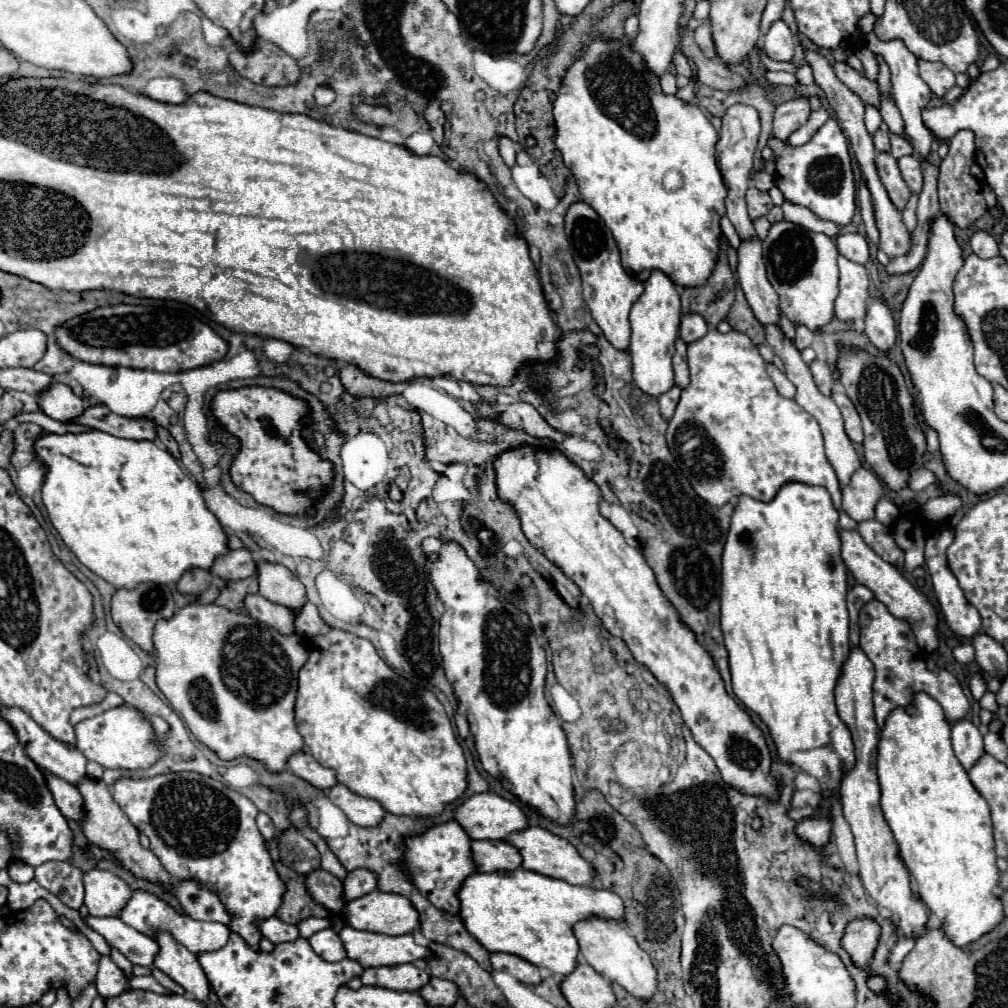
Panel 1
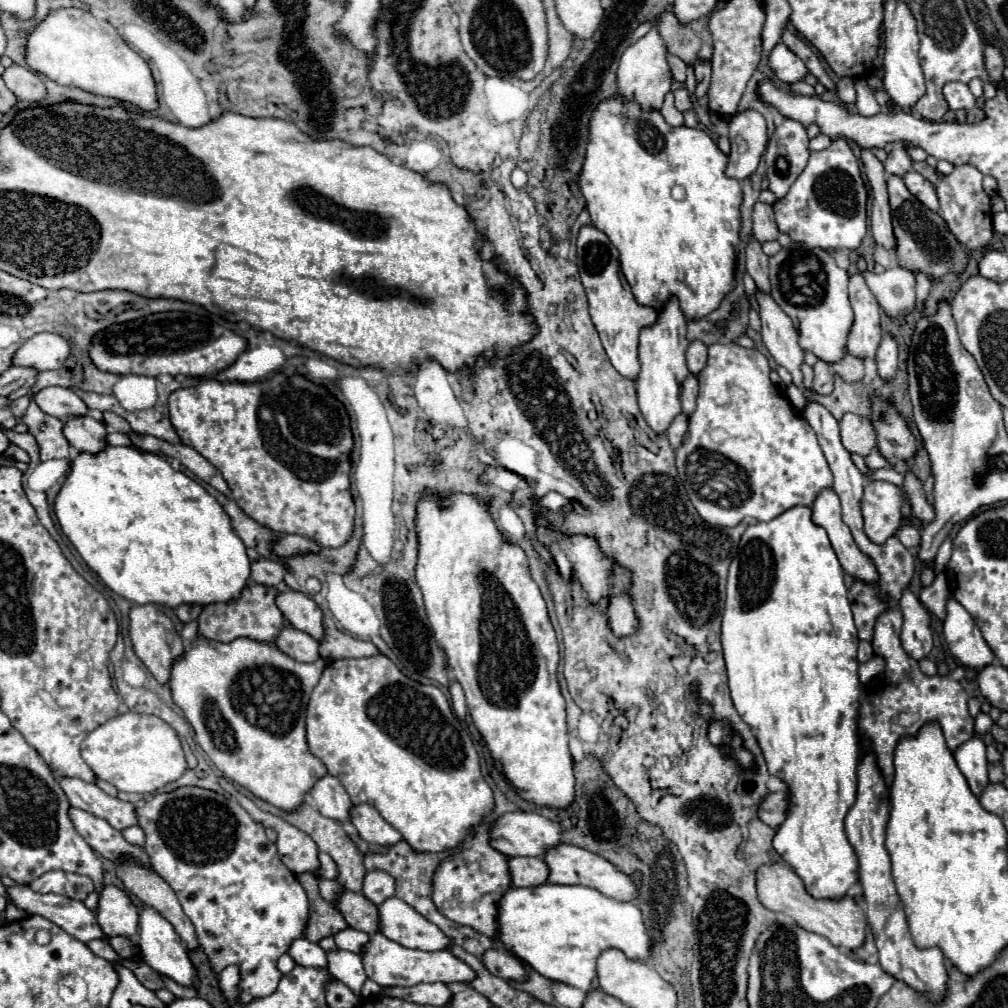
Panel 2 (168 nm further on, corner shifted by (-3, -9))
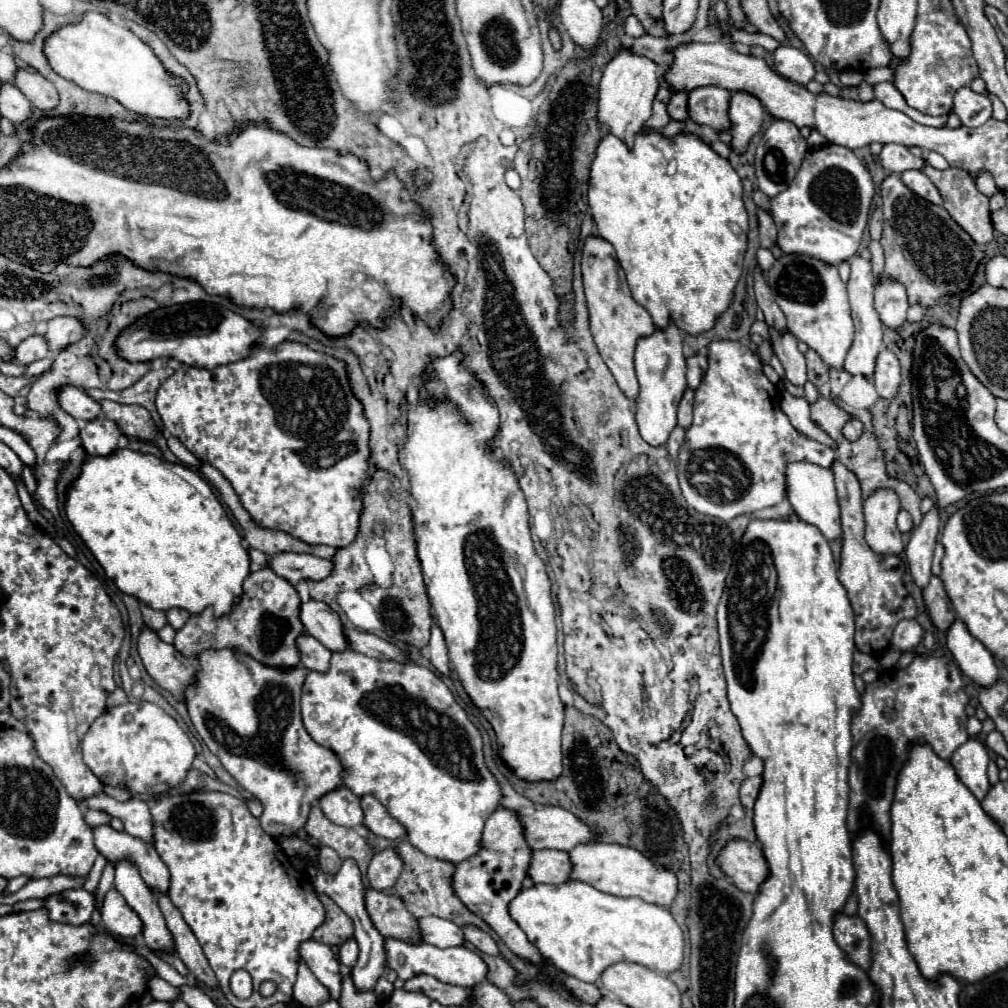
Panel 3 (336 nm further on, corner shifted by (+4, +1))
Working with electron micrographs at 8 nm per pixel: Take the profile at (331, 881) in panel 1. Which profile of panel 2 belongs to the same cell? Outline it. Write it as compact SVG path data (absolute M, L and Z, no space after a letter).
M342 890L342 894L334 902L334 908L344 916L350 928L362 930L366 934L374 934L378 930L376 906L370 900L366 900L362 892Z

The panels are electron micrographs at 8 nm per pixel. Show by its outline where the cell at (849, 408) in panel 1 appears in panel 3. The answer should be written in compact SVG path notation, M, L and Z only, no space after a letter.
M849 420L849 422L845 424L845 428L843 428L843 436L845 436L847 440L851 440L851 442L855 442L861 434L863 434L863 424L861 424L859 420Z

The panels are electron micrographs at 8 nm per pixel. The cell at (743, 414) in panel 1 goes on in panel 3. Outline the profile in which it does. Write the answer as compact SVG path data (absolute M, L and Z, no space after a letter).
M739 342L709 344L709 370L695 392L695 418L679 450L677 466L679 484L689 506L693 506L701 514L729 522L735 516L753 514L785 500L785 462L789 462L789 458L805 458L825 468L835 462L833 448L799 434L791 426L779 404L779 390L765 378L761 370L761 360L755 352Z

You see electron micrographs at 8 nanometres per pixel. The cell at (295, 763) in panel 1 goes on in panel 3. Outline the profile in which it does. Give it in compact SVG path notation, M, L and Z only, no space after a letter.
M341 786L335 792L327 794L325 798L319 800L319 808L323 814L339 826L355 828L363 826L363 808L361 808L361 798L355 796L349 788Z

